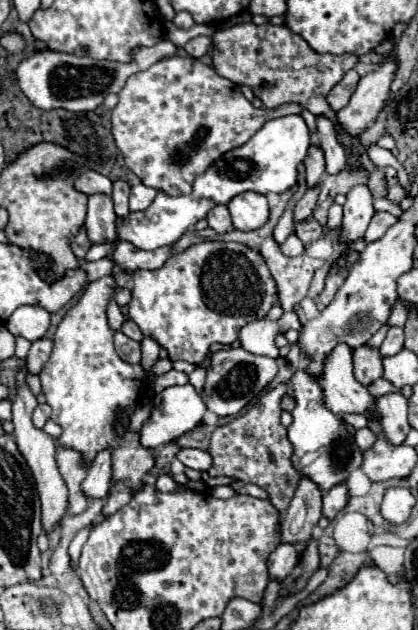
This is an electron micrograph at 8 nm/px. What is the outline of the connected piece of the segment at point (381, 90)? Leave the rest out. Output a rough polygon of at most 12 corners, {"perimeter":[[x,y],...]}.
{"perimeter":[[396,62],[360,78],[348,106],[336,112],[352,140],[376,122]]}

